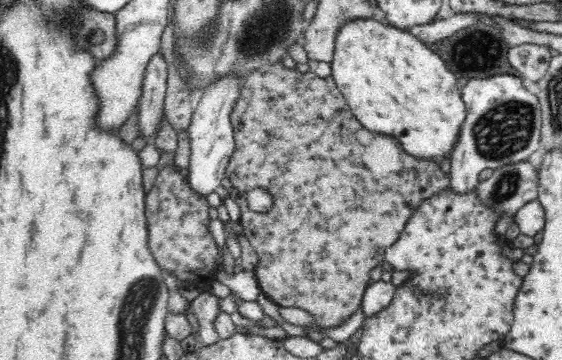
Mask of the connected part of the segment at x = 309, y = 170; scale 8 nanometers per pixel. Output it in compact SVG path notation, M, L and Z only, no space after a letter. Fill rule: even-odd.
M282 63L278 64L266 64L264 68L260 68L258 71L249 73L249 76L242 82L240 90L240 95L238 99L234 101L232 113L230 113L230 123L232 124L235 150L230 158L228 167L225 171L225 177L227 177L232 183L231 191L234 193L234 199L240 208L240 218L239 223L242 225L242 236L248 239L250 246L256 251L258 255L258 265L254 269L254 275L258 280L261 292L266 294L267 297L271 298L278 306L282 307L296 307L304 309L314 318L316 318L315 327L322 327L326 329L328 327L334 327L340 325L344 320L348 319L361 305L363 301L363 296L367 286L369 285L368 280L370 279L370 271L372 267L381 264L385 259L385 249L390 247L402 233L405 228L407 221L410 216L413 216L415 209L429 197L436 195L438 192L448 188L450 176L443 173L438 162L434 160L422 160L417 161L416 158L408 156L408 171L404 169L404 173L408 173L410 181L412 181L412 193L406 195L404 201L388 201L390 197L384 197L388 191L384 187L384 177L376 177L372 175L368 169L364 169L364 159L362 155L368 151L368 147L372 149L372 141L374 139L382 139L381 133L371 132L366 129L362 124L356 121L355 116L346 101L346 98L342 95L341 89L334 82L332 77L320 78L310 71L307 73L301 73L299 70L290 69L284 66ZM324 121L326 121L326 127L332 125L332 135L314 135L310 129L322 129L324 131ZM262 188L264 191L268 190L268 193L273 195L274 205L270 207L266 213L260 213L259 211L252 211L248 205L247 193L251 189Z

